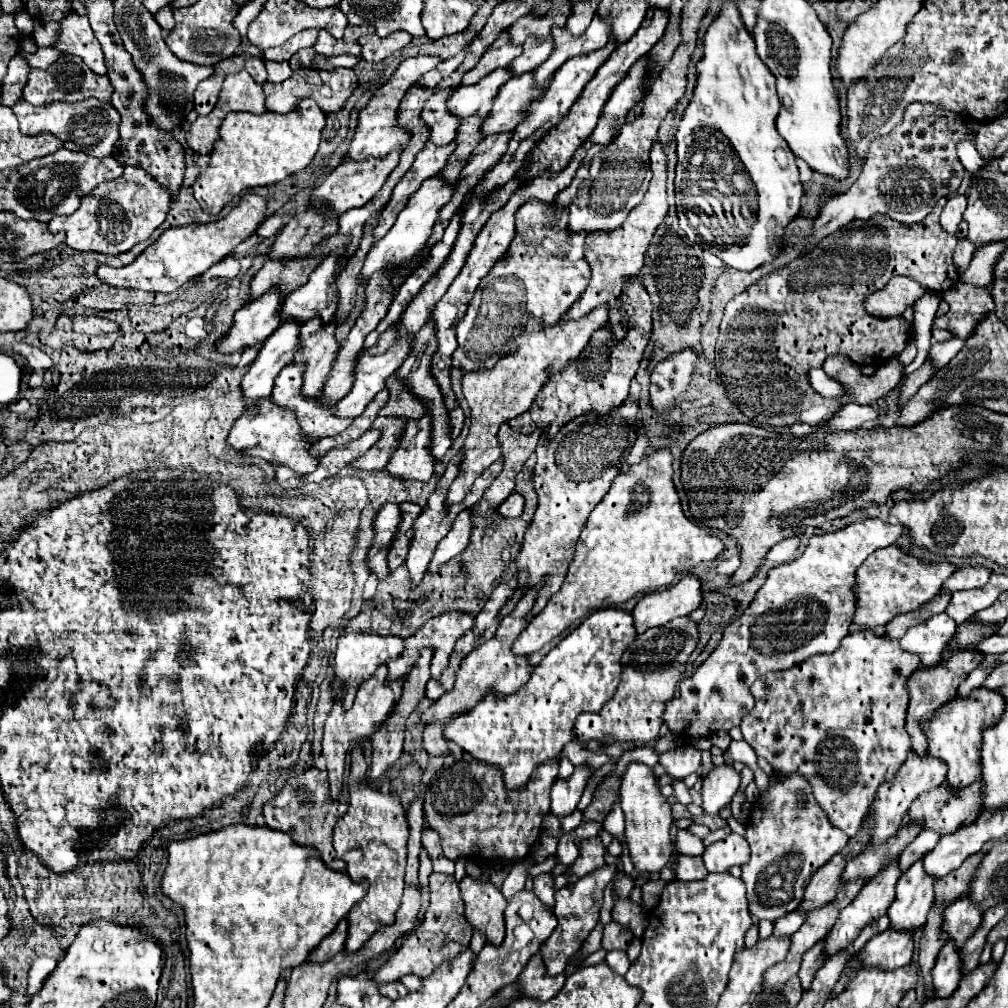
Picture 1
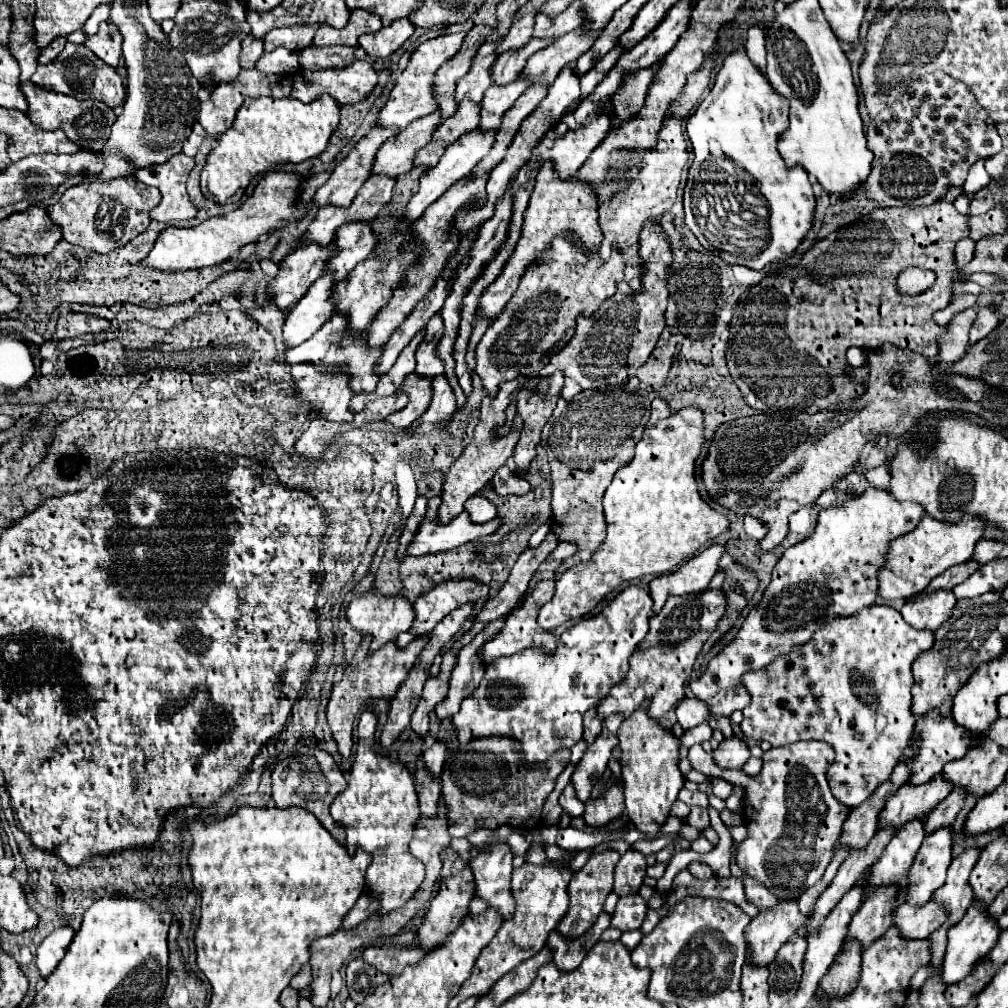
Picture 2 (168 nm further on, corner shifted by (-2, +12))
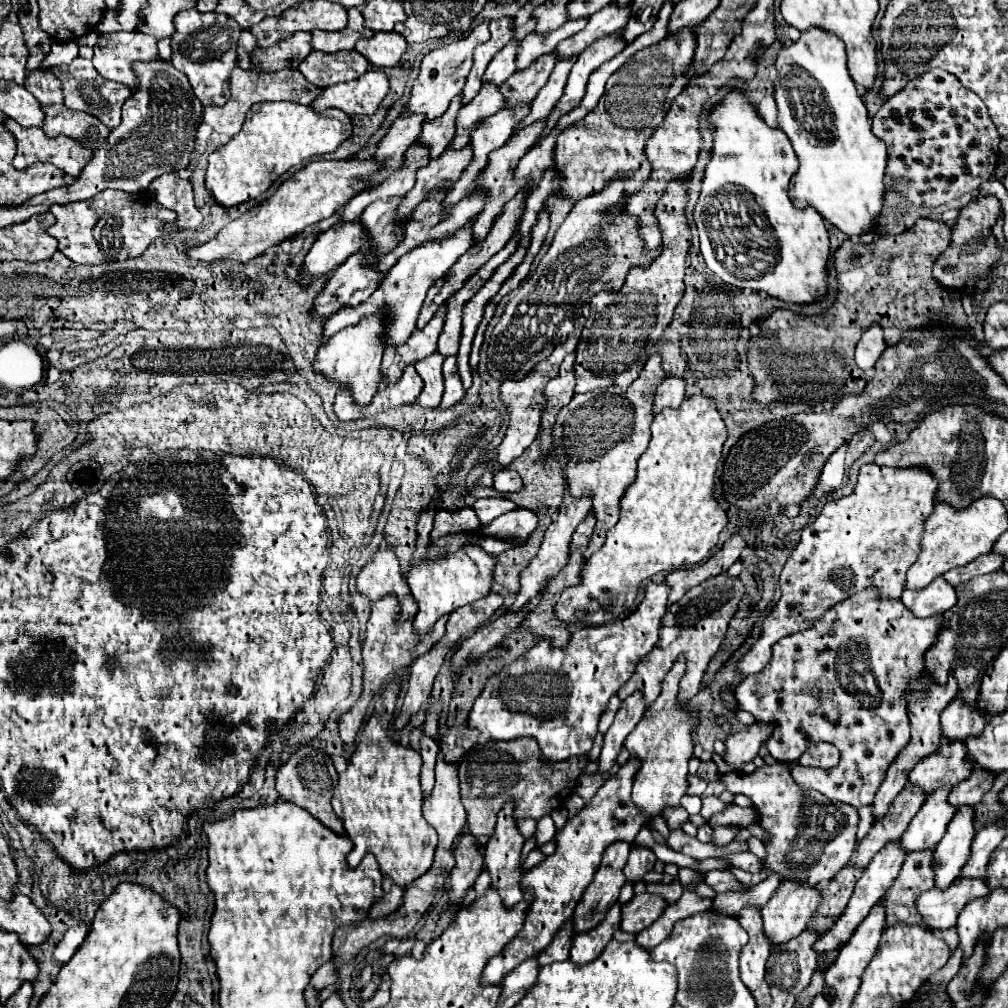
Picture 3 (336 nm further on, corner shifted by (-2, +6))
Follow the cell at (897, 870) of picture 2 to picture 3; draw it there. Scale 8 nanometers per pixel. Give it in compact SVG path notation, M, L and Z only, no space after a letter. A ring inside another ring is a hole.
M936 790L936 794L928 796L924 806L912 818L908 830L900 838L900 846L906 850L906 854L930 850L936 846L936 842L940 842L950 818L956 812L946 800L948 792L950 790Z

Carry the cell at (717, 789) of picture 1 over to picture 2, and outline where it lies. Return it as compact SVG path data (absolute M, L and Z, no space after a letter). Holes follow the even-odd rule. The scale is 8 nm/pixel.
M738 736L722 740L720 746L714 750L714 760L722 768L742 768L748 758L750 758L750 750L744 744L744 740Z

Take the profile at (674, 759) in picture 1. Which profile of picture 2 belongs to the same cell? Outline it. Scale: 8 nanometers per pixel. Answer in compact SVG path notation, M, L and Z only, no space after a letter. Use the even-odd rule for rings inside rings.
M808 740L770 748L764 752L762 760L760 774L746 776L742 770L720 768L714 764L712 754L706 754L702 748L690 748L694 770L708 778L722 778L730 784L738 784L746 792L746 802L742 806L748 840L738 846L736 864L740 870L766 884L778 900L796 900L824 876L850 808L832 796L826 782L826 770L834 760L834 748L830 744Z

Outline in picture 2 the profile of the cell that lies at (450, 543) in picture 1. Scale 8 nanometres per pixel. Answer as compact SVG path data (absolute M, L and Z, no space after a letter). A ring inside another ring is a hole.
M472 496L472 498L468 498L466 504L464 504L464 508L468 510L468 514L472 516L472 520L474 520L476 524L484 524L484 522L492 520L492 518L498 514L496 504L492 504L492 502L490 502L488 498L484 498L484 496Z

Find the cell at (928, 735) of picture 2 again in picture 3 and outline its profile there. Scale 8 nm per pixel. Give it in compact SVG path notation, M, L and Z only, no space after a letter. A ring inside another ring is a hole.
M954 698L940 714L940 724L942 736L946 736L950 742L964 742L966 738L978 736L984 730L986 718L980 718L972 706L964 706L960 698Z

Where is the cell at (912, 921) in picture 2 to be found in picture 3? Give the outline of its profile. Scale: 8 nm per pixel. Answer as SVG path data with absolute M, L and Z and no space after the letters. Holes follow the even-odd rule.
M984 880L954 882L948 890L928 890L916 900L916 910L922 916L926 930L946 930L956 924L960 910L974 898L988 894Z

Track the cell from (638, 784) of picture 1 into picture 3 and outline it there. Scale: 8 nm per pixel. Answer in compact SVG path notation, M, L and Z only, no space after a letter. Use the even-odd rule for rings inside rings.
M678 658L672 670L666 674L662 682L662 692L656 702L644 712L638 726L628 734L624 746L630 756L640 760L640 768L634 776L632 802L646 816L654 818L662 814L666 808L680 806L680 798L686 794L688 782L688 760L692 758L692 730L698 720L696 712L686 712L676 706L676 690L680 682L680 674L684 674L684 658Z

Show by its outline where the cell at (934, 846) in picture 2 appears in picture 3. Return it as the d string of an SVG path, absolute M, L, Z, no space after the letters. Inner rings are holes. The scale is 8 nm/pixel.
M960 808L950 820L944 838L934 848L934 888L948 888L956 874L960 874L960 866L968 860L968 850L974 838L972 826L972 808Z

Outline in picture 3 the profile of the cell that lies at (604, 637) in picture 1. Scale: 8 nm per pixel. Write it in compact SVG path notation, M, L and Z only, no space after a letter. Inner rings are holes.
M648 584L642 602L624 620L576 630L566 648L552 648L550 642L540 640L524 656L488 678L468 712L466 726L486 732L492 740L532 736L542 756L550 762L584 756L592 748L592 740L598 734L598 718L608 700L634 674L640 656L656 646L666 598L666 584Z

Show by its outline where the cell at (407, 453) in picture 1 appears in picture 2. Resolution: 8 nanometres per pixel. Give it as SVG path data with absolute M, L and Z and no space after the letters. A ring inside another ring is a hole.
M440 374L434 378L434 394L430 408L418 418L416 426L408 426L406 432L414 432L420 424L448 424L452 414L456 412L456 396L448 384L446 374Z

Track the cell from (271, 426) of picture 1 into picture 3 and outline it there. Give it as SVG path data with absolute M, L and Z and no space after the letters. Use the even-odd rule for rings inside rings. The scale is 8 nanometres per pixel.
M372 316L372 318L362 318L360 324L348 326L340 334L328 342L328 346L320 348L316 352L316 358L312 362L312 368L316 374L324 376L328 382L336 382L342 388L352 390L354 404L366 406L370 404L372 396L378 390L380 384L380 362L382 362L382 352L384 352L384 342L382 342L382 320Z

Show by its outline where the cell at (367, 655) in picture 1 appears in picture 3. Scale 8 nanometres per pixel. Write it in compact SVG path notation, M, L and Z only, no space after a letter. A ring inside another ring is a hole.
M384 542L380 546L380 550L376 552L374 560L358 574L356 586L358 586L358 592L364 598L368 598L372 604L388 594L396 594L396 598L400 598L398 624L412 620L418 612L412 592L408 590L408 584L400 574L400 566L398 566L392 550L388 550Z

